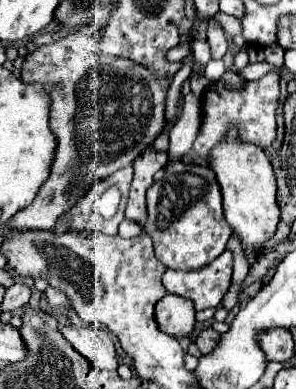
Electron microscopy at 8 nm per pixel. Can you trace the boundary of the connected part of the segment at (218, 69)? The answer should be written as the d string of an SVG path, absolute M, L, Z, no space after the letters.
M217 59L217 61L209 61L207 67L205 67L205 75L211 79L211 81L219 81L219 77L225 73L225 67L223 67L223 59Z

